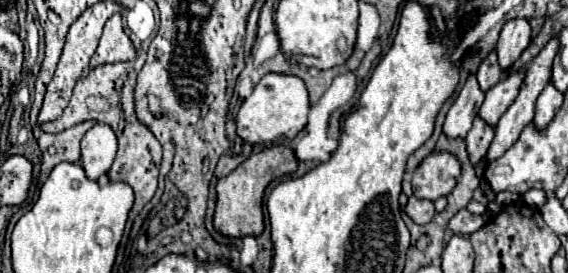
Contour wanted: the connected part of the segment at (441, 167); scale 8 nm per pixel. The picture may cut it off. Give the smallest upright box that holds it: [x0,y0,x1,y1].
[413,153,459,201]

